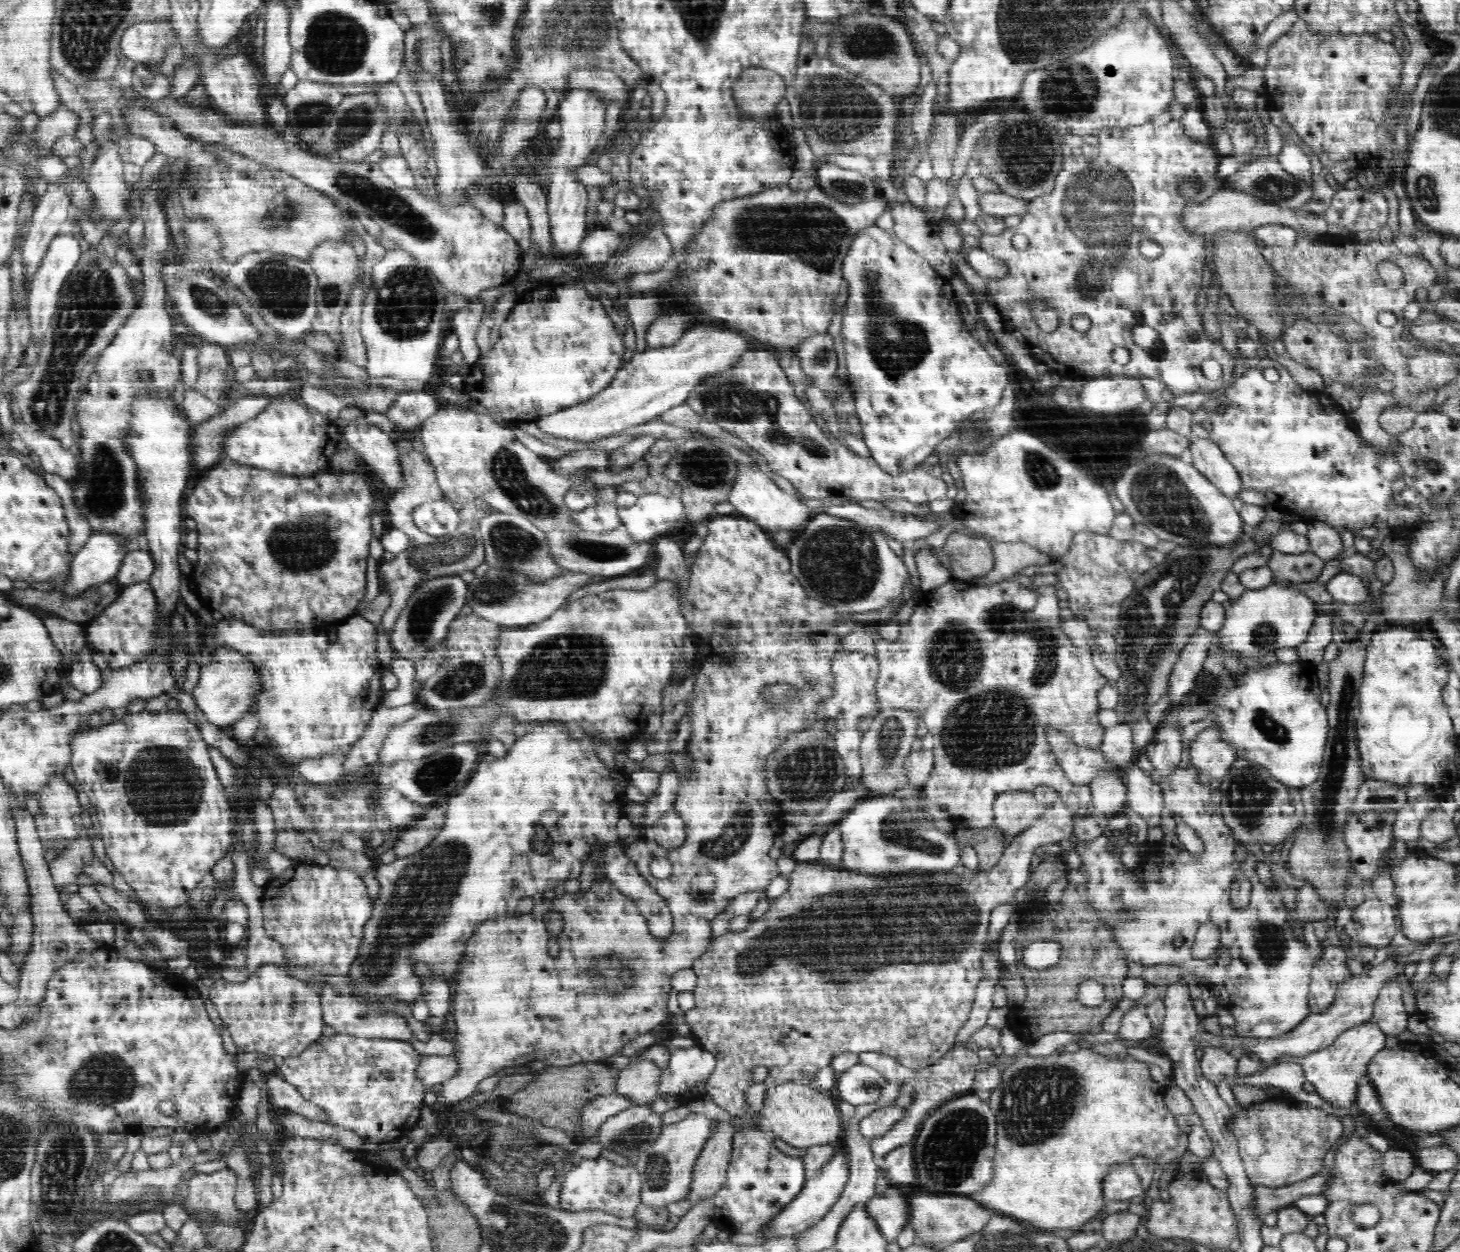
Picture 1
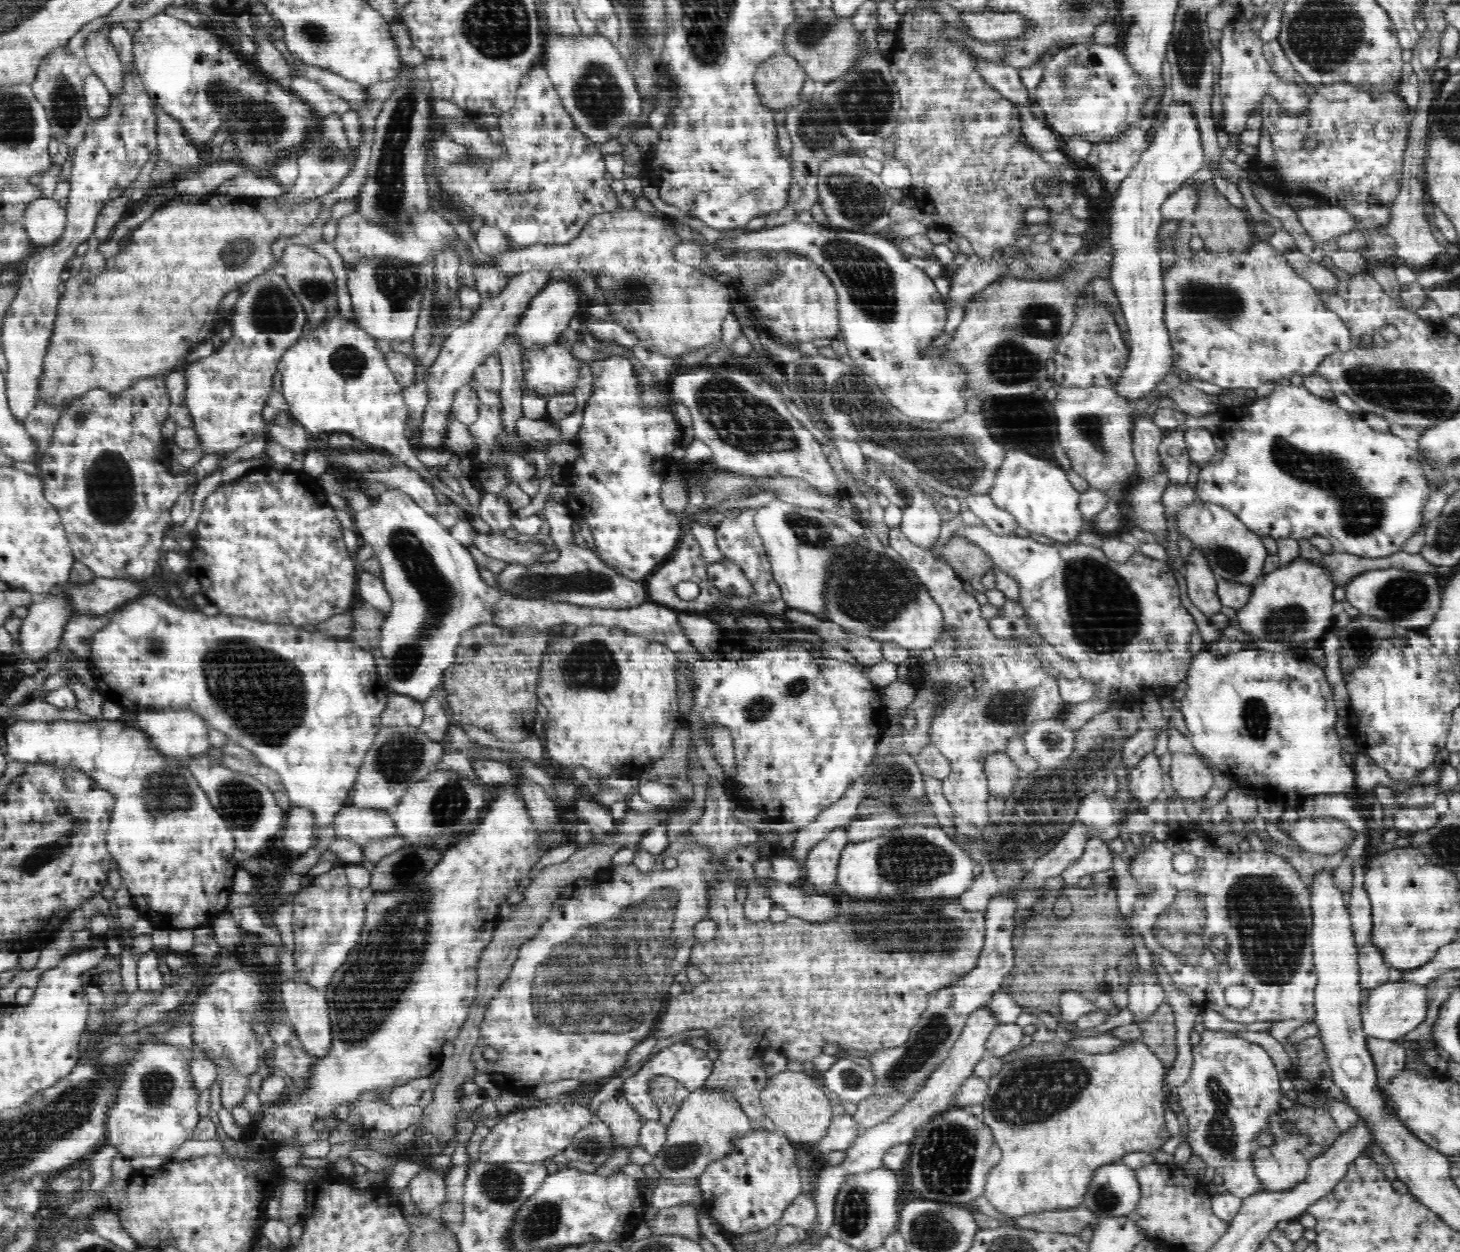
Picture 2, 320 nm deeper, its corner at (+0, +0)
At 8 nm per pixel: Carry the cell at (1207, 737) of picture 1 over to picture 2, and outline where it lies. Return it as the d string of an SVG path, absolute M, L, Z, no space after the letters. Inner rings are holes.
M1173 753L1169 787L1182 799L1200 800L1214 784L1214 777L1203 763L1202 757Z

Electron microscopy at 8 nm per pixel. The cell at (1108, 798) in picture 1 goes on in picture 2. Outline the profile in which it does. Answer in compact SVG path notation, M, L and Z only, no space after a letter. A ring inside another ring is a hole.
M1100 791L1086 795L1077 808L1077 818L1097 831L1108 829L1115 823L1115 817L1112 799Z

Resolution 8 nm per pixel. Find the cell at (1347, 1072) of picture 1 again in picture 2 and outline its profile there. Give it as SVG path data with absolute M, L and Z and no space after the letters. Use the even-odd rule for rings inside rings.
M1404 981L1388 982L1370 991L1366 1004L1361 1005L1361 1020L1366 1037L1396 1041L1416 1030L1428 1016L1428 990Z

